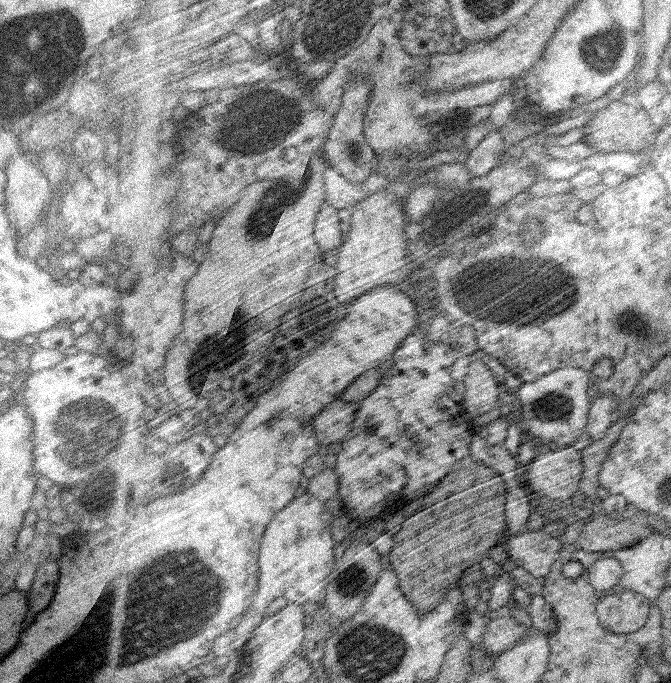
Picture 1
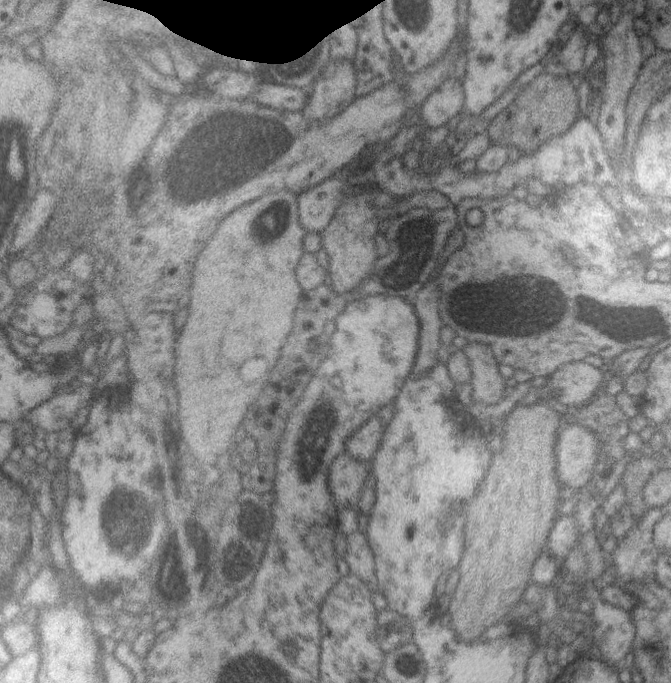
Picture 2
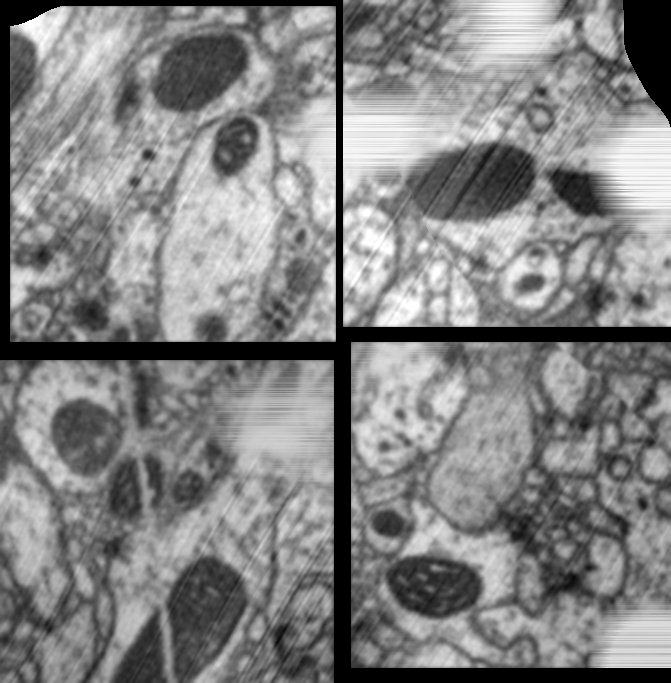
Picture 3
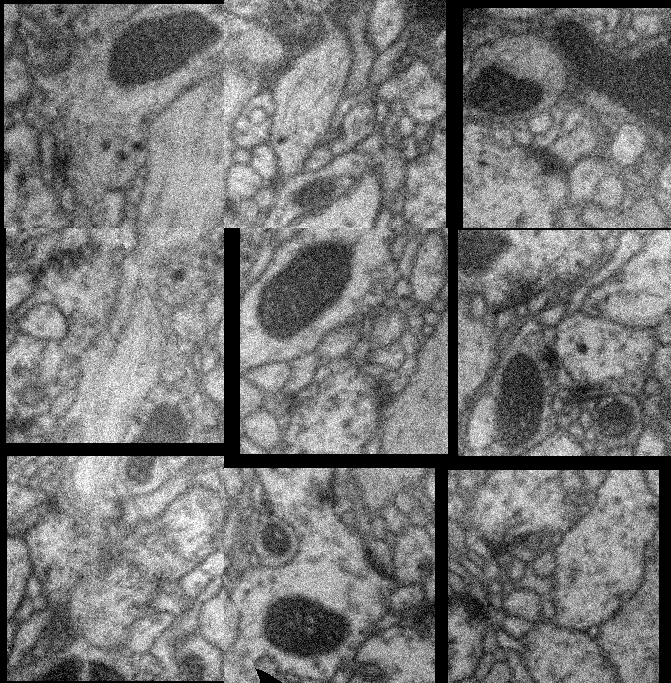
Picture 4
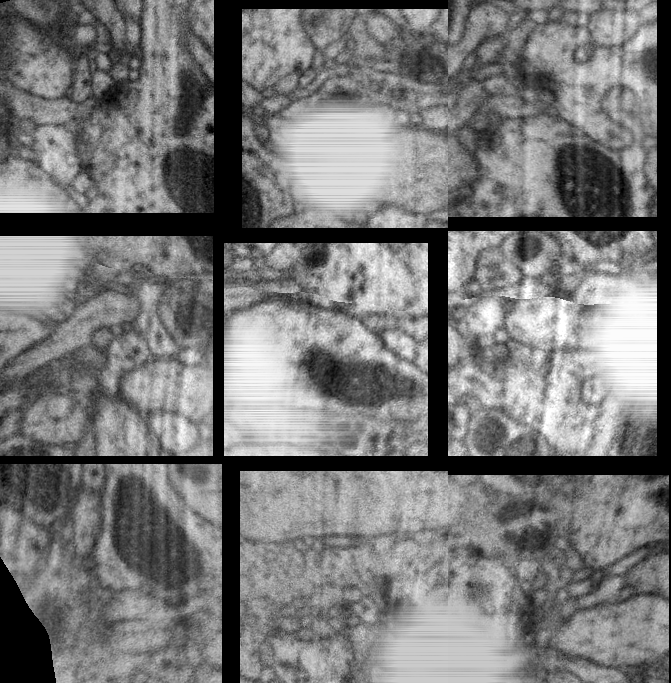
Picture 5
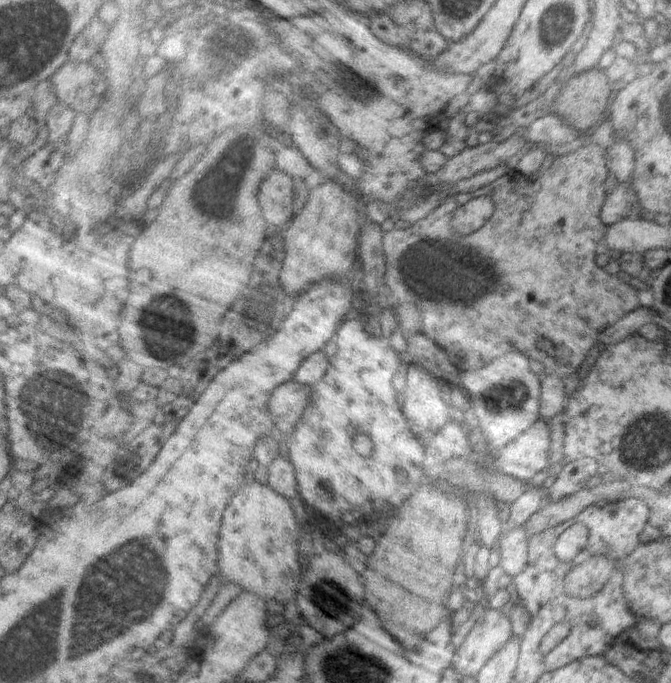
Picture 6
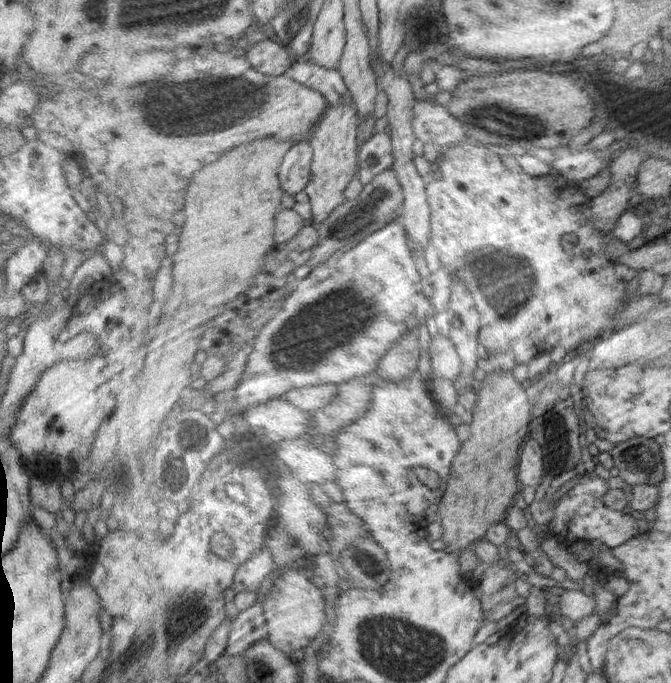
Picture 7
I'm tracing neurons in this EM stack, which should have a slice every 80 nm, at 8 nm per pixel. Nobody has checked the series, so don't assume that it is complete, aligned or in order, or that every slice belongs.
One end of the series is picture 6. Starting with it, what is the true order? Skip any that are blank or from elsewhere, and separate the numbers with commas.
6, 1, 3, 2, 5, 7, 4

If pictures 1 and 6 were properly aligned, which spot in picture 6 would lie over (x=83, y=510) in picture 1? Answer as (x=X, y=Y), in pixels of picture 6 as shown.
(x=56, y=483)

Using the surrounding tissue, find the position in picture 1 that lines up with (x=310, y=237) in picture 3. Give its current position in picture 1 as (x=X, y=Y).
(x=333, y=280)

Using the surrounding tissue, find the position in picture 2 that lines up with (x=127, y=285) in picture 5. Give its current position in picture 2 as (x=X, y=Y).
(x=450, y=184)

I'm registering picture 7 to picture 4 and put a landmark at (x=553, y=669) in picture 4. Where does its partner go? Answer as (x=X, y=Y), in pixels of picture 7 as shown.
(x=620, y=664)

